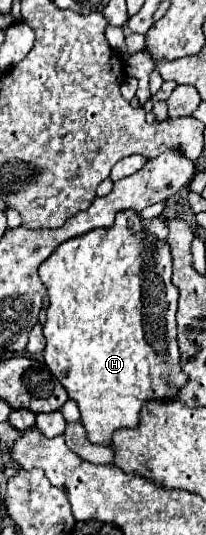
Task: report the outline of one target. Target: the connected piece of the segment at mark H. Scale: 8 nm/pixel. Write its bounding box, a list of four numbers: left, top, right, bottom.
[39,210,189,446]

